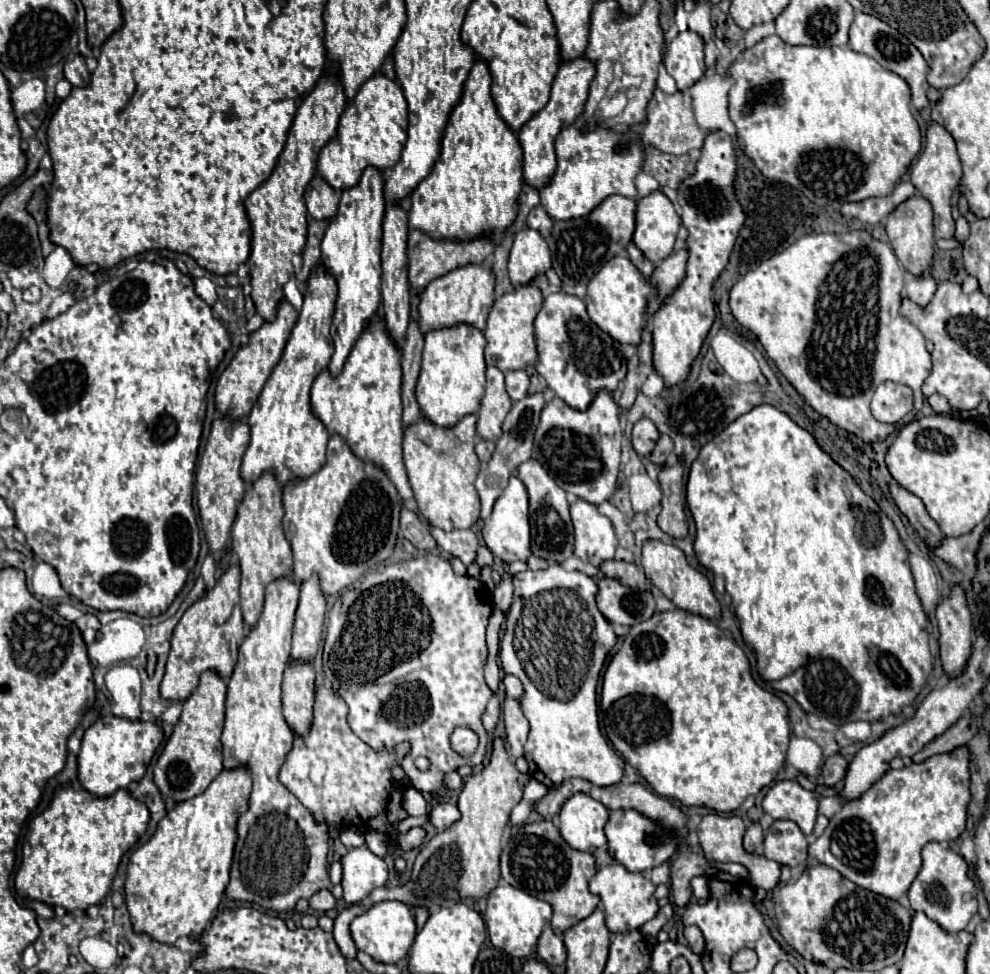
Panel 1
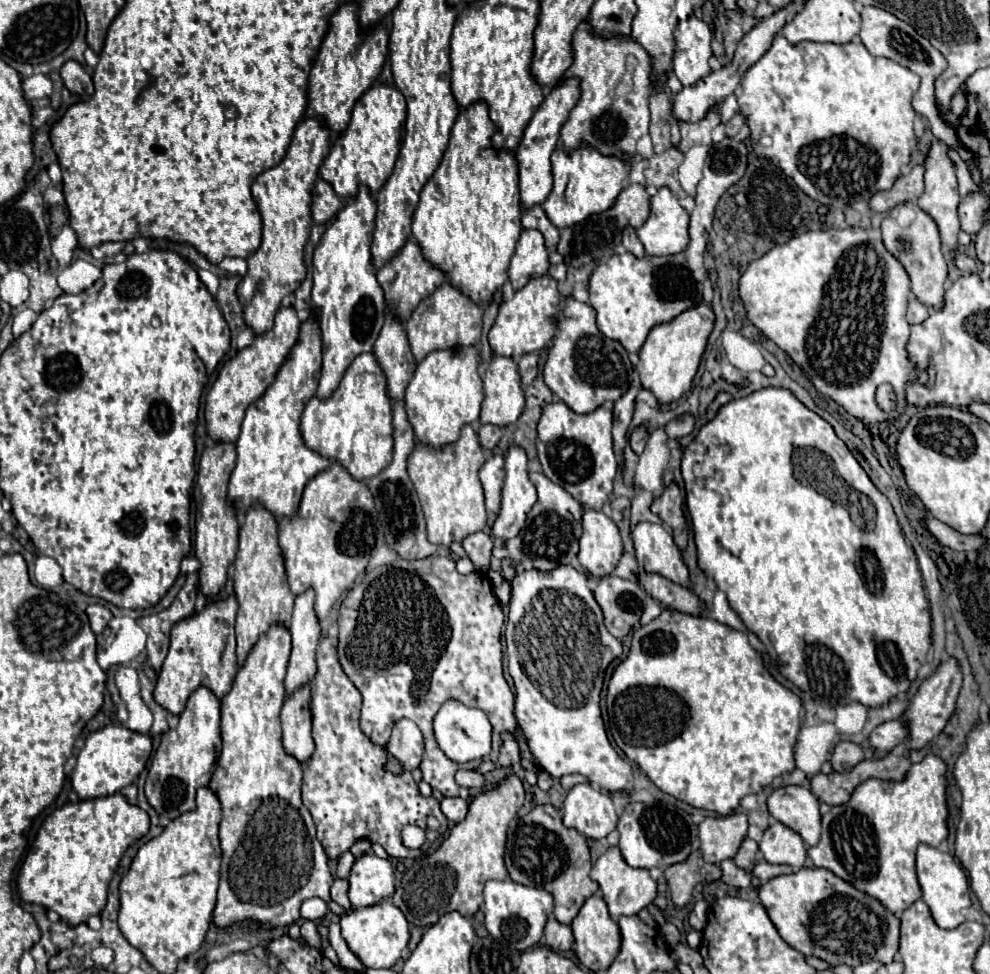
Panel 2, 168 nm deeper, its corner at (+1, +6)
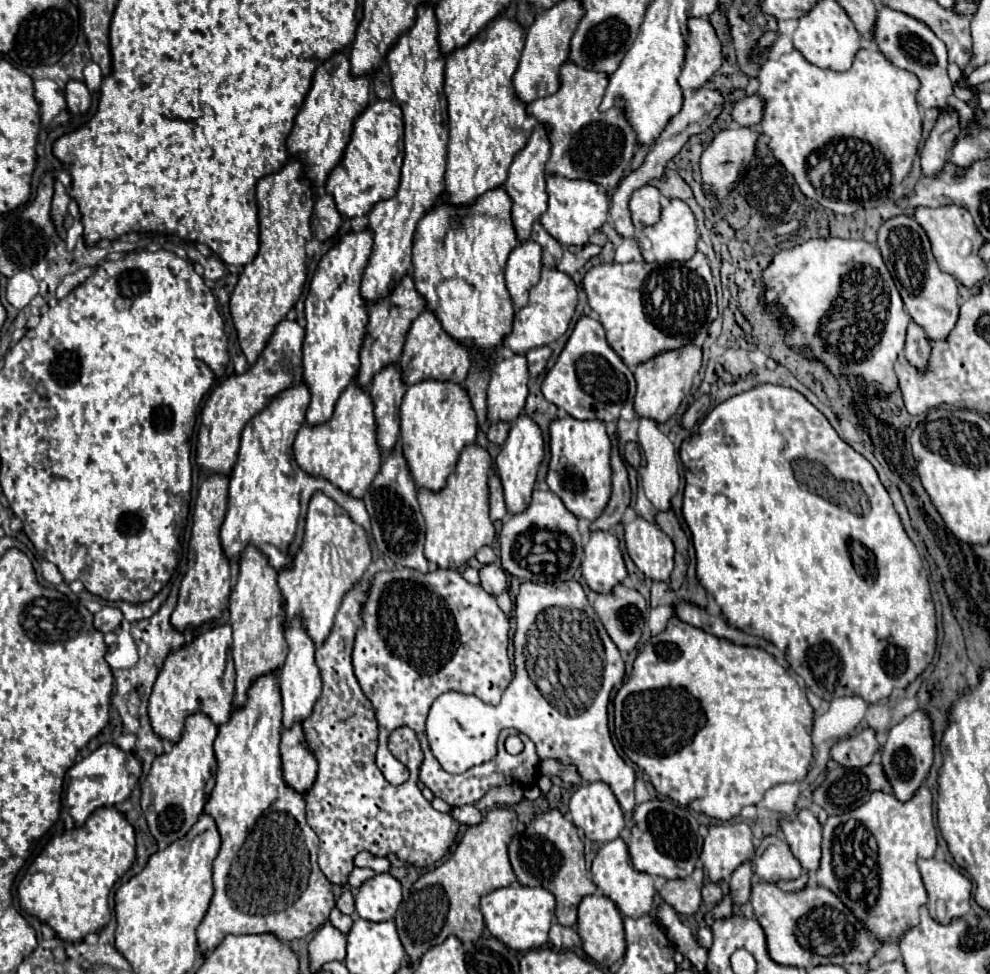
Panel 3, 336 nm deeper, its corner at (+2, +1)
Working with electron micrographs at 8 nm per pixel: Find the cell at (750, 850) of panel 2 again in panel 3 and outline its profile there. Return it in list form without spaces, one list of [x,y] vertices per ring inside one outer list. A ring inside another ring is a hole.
[[[750,861],[742,863],[734,873],[732,873],[732,879],[730,879],[730,895],[736,903],[746,903],[750,899],[750,893],[752,893],[752,865]]]

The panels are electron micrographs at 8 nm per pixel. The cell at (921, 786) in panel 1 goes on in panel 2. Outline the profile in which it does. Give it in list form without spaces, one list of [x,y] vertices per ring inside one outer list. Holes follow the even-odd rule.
[[[927,754],[919,764],[911,764],[903,782],[887,780],[865,780],[857,786],[851,800],[843,806],[833,806],[823,816],[823,834],[817,846],[809,848],[817,868],[831,870],[841,880],[853,884],[857,890],[879,900],[887,912],[899,916],[915,900],[921,898],[921,886],[915,872],[915,850],[919,844],[937,848],[947,838],[947,804],[945,804],[945,762],[933,754]]]

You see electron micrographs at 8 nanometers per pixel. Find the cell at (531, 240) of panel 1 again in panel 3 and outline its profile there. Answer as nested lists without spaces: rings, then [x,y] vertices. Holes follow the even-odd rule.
[[[528,239],[512,249],[506,263],[506,287],[516,307],[524,307],[528,291],[538,283],[542,271],[542,249]]]

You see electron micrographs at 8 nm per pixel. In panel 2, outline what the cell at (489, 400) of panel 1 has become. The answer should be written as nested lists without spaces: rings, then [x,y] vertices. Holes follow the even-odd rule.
[[[493,356],[483,376],[485,400],[481,406],[481,424],[511,426],[525,408],[525,394],[517,362],[505,356]]]

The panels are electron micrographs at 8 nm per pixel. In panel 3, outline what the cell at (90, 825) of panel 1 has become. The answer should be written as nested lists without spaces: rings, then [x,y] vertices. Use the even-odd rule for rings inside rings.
[[[100,807],[88,817],[84,827],[66,829],[64,833],[52,835],[52,839],[32,861],[32,865],[28,867],[26,875],[18,885],[20,907],[26,913],[48,923],[62,941],[70,941],[70,943],[82,941],[88,933],[98,933],[110,921],[110,909],[108,909],[110,889],[132,867],[134,855],[136,855],[136,833],[130,821],[116,809]]]

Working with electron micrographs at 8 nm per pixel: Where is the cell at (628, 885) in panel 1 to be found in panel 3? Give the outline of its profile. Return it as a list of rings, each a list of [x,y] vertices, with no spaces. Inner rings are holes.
[[[614,839],[602,845],[602,849],[598,851],[594,863],[592,863],[592,881],[596,883],[596,887],[614,901],[614,905],[618,907],[618,911],[626,917],[642,917],[648,915],[652,911],[652,903],[654,903],[654,879],[648,873],[640,873],[636,869],[632,869],[630,859],[628,859],[628,847],[622,839]]]

